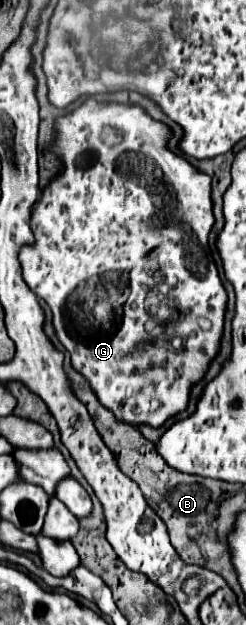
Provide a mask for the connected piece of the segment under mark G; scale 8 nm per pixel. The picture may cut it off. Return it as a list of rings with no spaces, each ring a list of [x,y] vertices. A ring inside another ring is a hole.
[[[88,99],[84,105],[74,109],[72,113],[68,113],[64,117],[58,117],[56,129],[58,129],[58,139],[50,149],[58,157],[62,157],[66,169],[64,169],[62,175],[52,179],[52,183],[44,189],[42,199],[32,209],[32,223],[30,225],[34,229],[36,243],[22,247],[22,251],[18,255],[18,259],[22,263],[24,281],[28,283],[28,287],[40,299],[44,299],[50,305],[50,309],[54,313],[52,323],[56,327],[60,343],[72,355],[72,365],[90,381],[90,387],[98,395],[100,403],[104,407],[112,409],[114,415],[118,419],[124,419],[126,423],[132,423],[132,425],[148,423],[152,427],[160,427],[168,417],[186,409],[190,387],[196,381],[202,379],[202,375],[208,369],[208,363],[214,359],[214,355],[218,353],[218,347],[220,347],[220,337],[222,337],[222,327],[224,327],[224,311],[226,311],[226,289],[220,281],[216,263],[214,263],[210,247],[208,247],[208,233],[214,225],[212,199],[210,199],[210,177],[196,171],[180,155],[174,155],[172,151],[168,151],[166,141],[170,137],[170,129],[166,125],[154,121],[152,117],[148,117],[144,113],[144,109],[140,109],[140,107],[118,105],[118,103],[104,105],[104,103],[96,103],[94,99]],[[162,293],[168,293],[168,295],[174,293],[174,299],[182,299],[180,301],[182,305],[176,303],[176,309],[180,309],[180,311],[172,311],[172,313],[178,315],[176,319],[172,319],[168,323],[162,323],[162,325],[154,323],[154,327],[150,329],[150,327],[146,327],[144,321],[146,321],[152,305],[158,303],[158,307],[162,307],[160,305],[160,295]],[[198,319],[208,319],[212,323],[212,327],[202,329]]]

